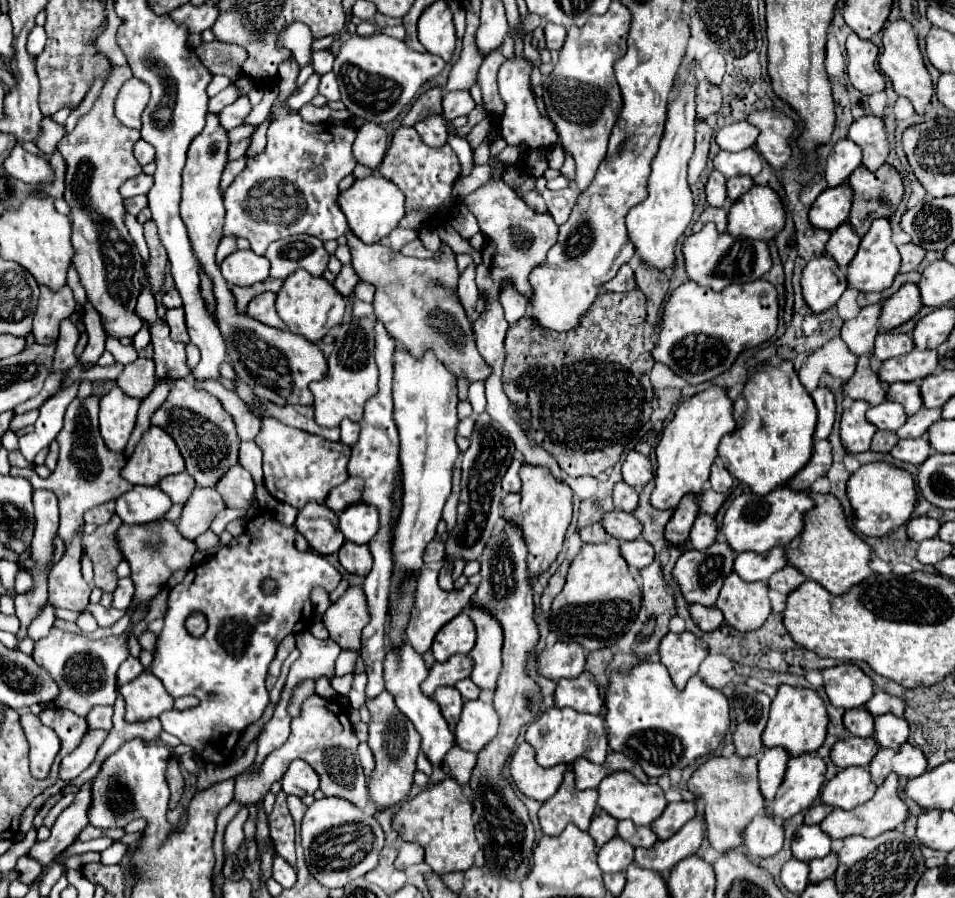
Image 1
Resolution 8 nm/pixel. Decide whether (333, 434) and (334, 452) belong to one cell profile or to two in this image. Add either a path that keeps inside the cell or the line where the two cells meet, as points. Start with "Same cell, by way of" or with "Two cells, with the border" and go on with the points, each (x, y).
Two cells, with the border (261, 417), (273, 416), (286, 424), (286, 426), (322, 436), (322, 438), (332, 442), (341, 441)

